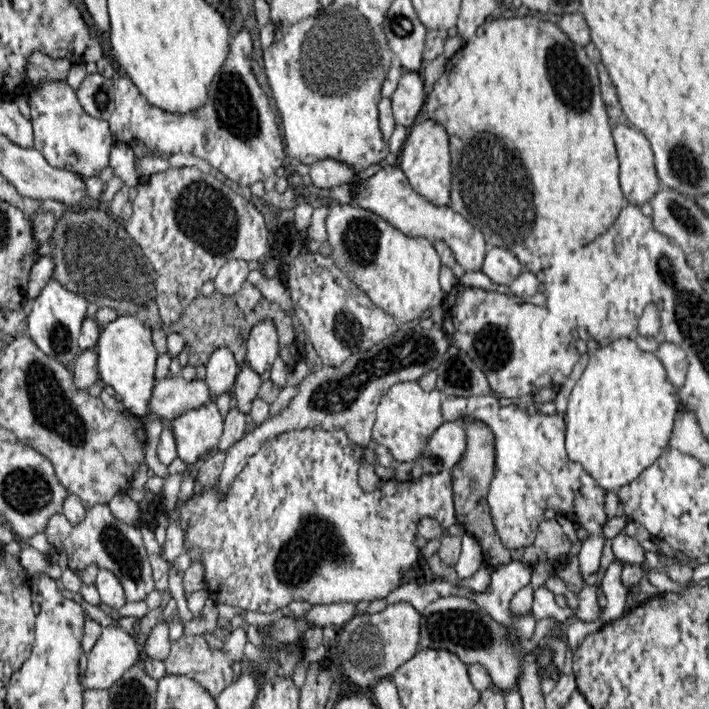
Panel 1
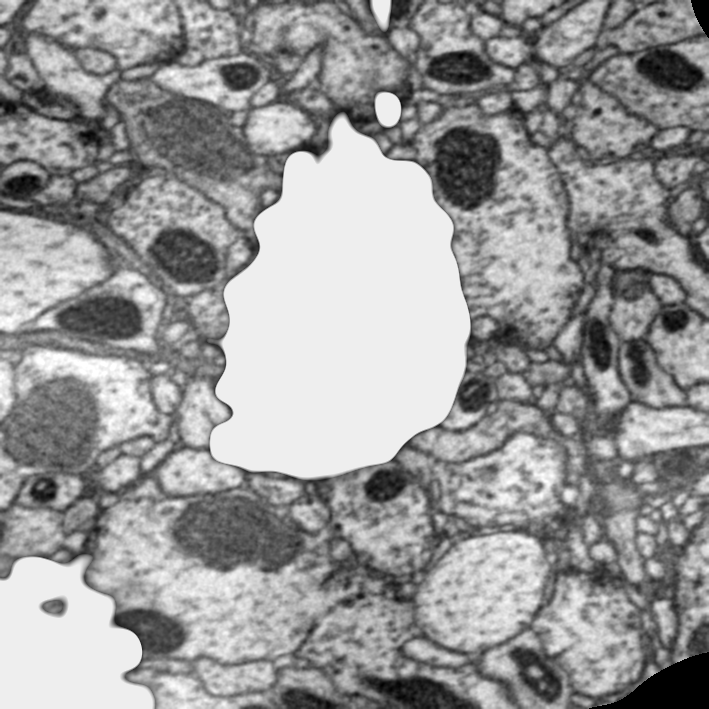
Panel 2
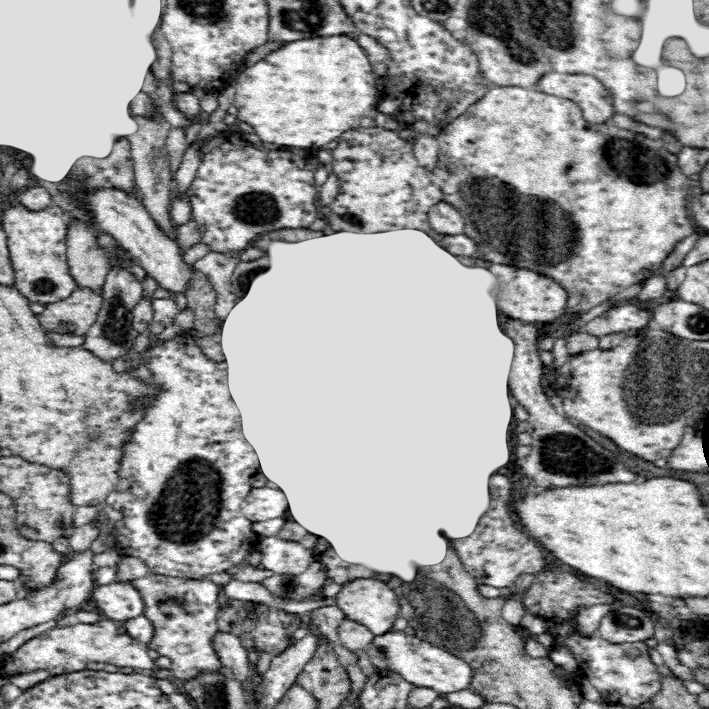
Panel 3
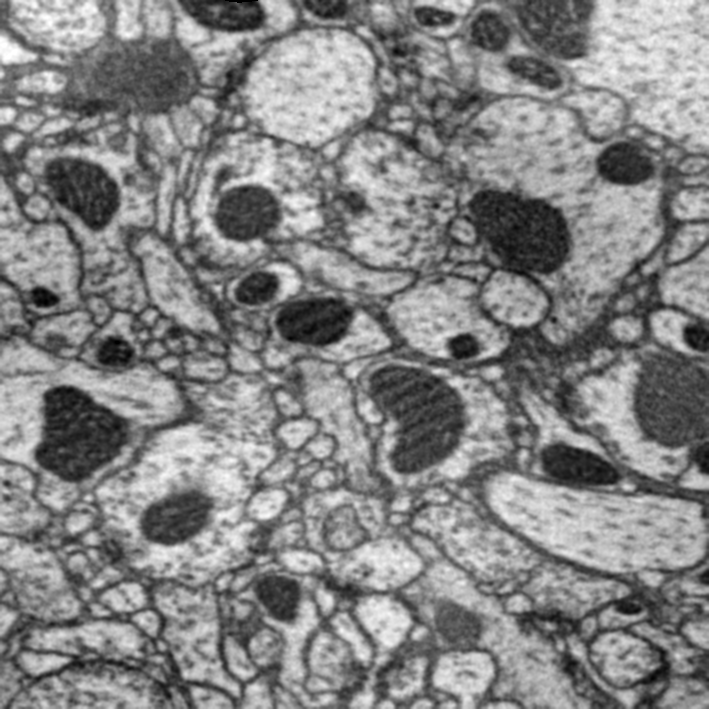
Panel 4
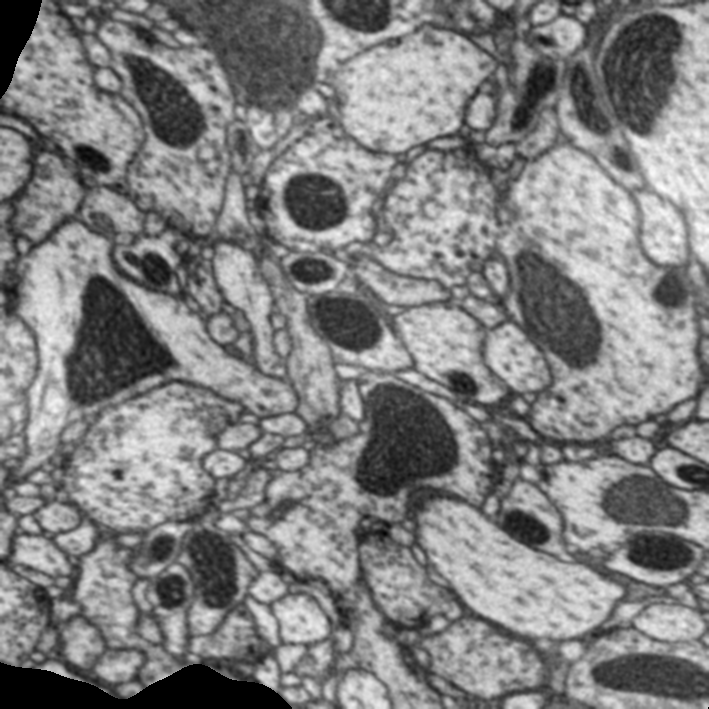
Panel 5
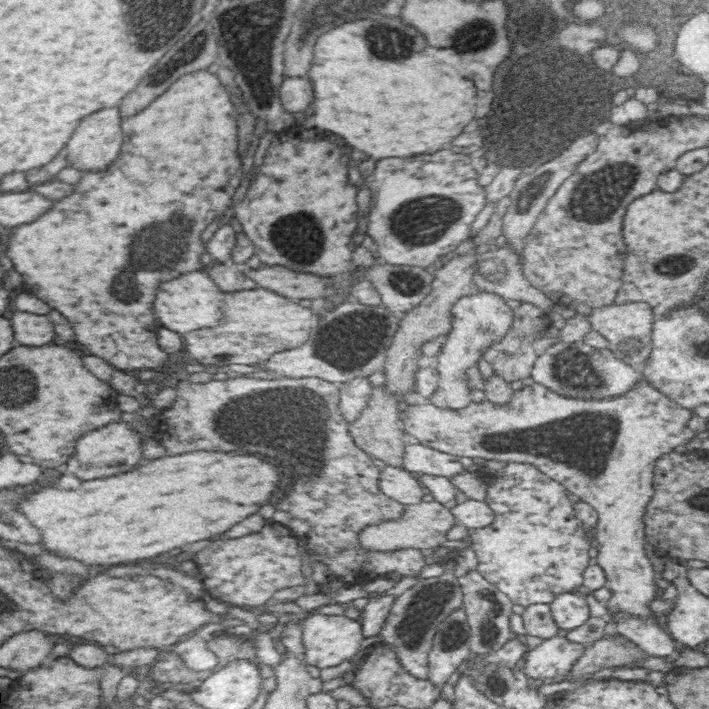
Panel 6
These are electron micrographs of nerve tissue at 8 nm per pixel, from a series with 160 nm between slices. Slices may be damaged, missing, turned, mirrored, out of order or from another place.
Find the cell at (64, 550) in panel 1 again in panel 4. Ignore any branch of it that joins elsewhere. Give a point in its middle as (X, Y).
(189, 623)

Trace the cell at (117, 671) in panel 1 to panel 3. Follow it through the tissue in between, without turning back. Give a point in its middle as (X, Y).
(73, 583)

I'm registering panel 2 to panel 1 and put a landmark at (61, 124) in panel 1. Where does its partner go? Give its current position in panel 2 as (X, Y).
(49, 138)

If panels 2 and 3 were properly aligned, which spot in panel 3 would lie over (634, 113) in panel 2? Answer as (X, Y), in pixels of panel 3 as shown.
(13, 500)

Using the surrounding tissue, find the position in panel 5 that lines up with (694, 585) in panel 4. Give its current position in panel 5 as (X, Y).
(606, 678)

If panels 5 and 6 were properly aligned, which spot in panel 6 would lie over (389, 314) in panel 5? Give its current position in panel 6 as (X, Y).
(322, 314)

